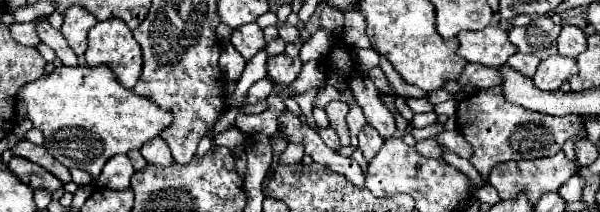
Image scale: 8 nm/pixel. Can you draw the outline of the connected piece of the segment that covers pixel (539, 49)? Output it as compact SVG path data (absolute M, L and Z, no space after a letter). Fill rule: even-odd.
M550 17L532 19L526 27L512 27L508 31L510 43L518 47L520 53L532 53L540 59L556 55L556 39L560 33L560 25L556 25Z

